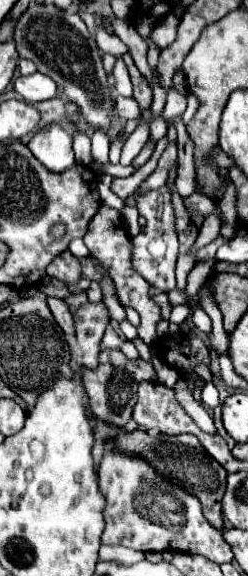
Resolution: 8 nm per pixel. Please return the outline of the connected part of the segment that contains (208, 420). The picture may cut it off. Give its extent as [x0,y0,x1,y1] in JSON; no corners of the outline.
[173,379,217,435]

